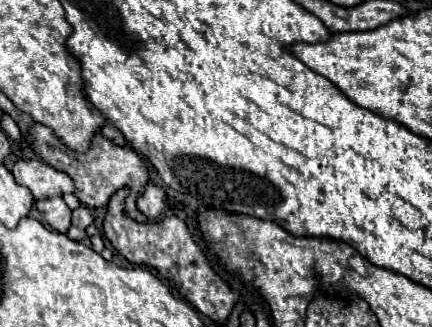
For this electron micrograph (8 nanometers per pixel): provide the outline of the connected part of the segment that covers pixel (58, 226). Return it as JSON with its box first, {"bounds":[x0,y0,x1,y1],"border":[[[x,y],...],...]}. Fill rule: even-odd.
{"bounds":[36,197,72,233],"border":[[[52,197],[52,199],[42,199],[36,201],[36,209],[40,211],[44,223],[48,223],[52,229],[66,233],[70,223],[70,215],[72,211],[68,209],[68,205],[62,201],[62,197]]]}

